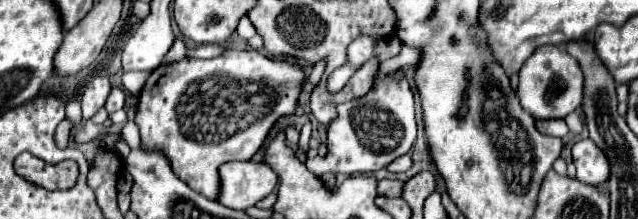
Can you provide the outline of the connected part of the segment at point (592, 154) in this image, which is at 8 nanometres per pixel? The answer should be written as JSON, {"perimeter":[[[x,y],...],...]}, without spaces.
{"perimeter":[[[582,139],[574,143],[572,157],[578,169],[578,179],[586,185],[602,185],[608,181],[610,169],[608,169],[608,157],[604,157],[604,151],[592,143],[592,139]]]}

